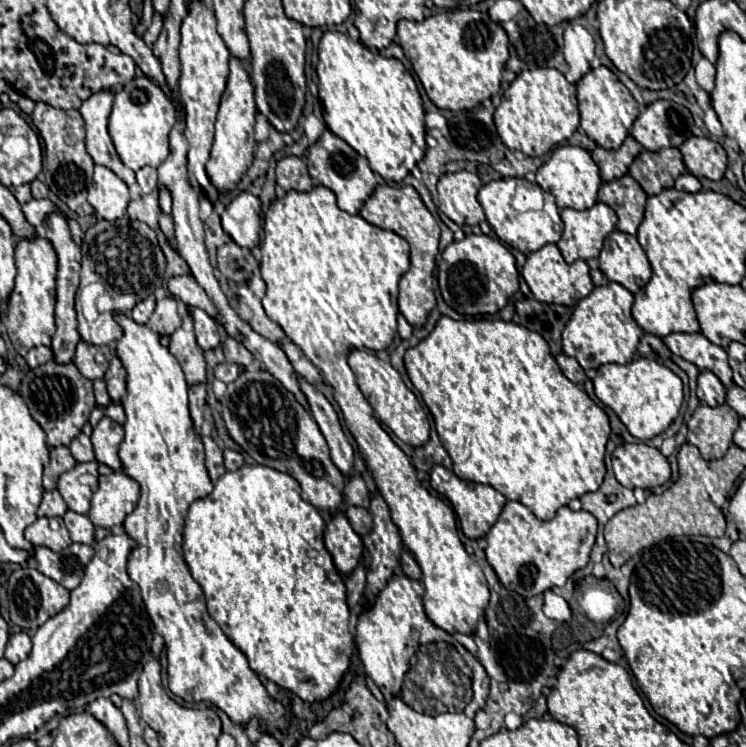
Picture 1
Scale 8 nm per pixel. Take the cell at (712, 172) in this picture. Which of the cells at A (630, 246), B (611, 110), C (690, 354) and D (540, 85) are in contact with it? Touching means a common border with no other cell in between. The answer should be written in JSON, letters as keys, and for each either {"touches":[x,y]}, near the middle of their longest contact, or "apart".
{"A":"apart","B":"apart","C":"apart","D":"apart"}

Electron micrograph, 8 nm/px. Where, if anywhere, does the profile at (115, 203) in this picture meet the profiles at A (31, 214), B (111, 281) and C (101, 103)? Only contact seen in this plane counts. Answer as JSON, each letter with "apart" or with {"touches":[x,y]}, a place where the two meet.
{"A":"apart","B":{"touches":[111,220]},"C":{"touches":[113,172]}}

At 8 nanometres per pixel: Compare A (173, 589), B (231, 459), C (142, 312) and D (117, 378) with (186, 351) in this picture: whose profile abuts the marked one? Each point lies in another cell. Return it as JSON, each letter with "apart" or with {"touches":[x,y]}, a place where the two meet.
{"A":{"touches":[179,365]},"B":"apart","C":"apart","D":"apart"}

